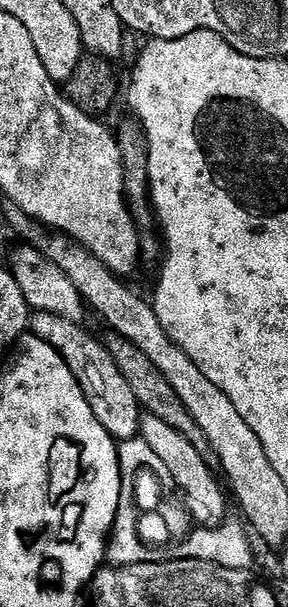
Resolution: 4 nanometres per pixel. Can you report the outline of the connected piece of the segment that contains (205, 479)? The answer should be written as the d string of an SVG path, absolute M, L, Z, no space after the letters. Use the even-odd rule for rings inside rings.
M141 414L139 438L144 439L146 445L150 445L151 451L161 459L162 465L166 465L166 469L170 472L171 486L174 485L173 488L180 493L188 491L193 517L201 528L218 527L225 522L224 509L228 505L224 500L225 488L217 472L206 465L202 455L194 449L194 445L190 445L190 441L186 441L186 437L182 437L182 433L170 429L170 425L158 421L158 417Z

